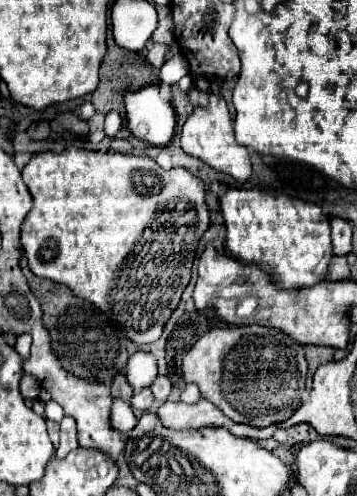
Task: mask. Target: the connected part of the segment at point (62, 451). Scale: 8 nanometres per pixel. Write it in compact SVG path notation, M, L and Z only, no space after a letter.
M64 417L60 421L60 447L56 449L56 457L64 459L76 447L78 447L78 441L76 441L76 422L72 417Z

